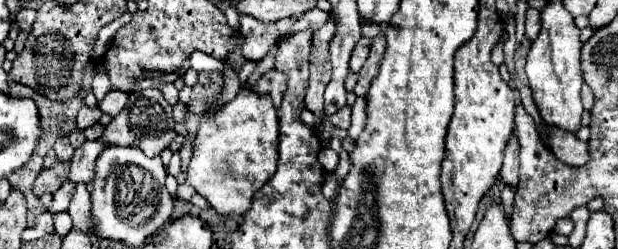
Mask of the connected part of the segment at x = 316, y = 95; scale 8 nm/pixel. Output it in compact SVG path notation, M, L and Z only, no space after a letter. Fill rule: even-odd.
M332 18L314 32L314 48L310 54L310 86L306 92L306 106L312 110L318 118L324 118L322 108L324 108L324 88L330 82L332 76L332 66L330 66L330 54L328 54L328 42L334 34L334 24Z

